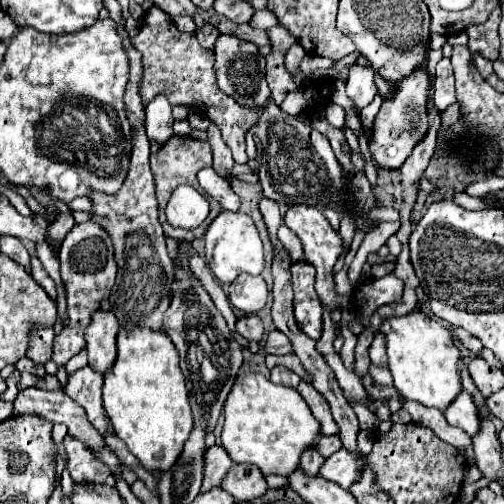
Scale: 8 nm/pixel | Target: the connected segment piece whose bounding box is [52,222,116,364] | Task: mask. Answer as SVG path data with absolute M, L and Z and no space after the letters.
M96 222L76 224L66 234L66 238L62 242L62 248L58 252L58 258L60 258L62 282L66 286L70 326L54 338L52 360L56 364L66 364L74 354L78 354L86 346L84 330L90 324L90 318L92 318L94 310L100 308L100 302L110 296L110 290L114 286L116 262L114 262L112 238L110 238L110 234L106 234L106 230L102 230L102 226L96 226Z

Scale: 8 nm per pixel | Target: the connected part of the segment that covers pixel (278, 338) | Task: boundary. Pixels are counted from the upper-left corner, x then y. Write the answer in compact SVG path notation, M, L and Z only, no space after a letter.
M272 330L268 334L268 340L266 340L266 352L286 354L288 350L290 350L290 340L280 330Z

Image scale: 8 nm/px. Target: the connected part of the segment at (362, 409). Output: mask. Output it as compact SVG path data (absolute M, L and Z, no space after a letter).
M349 401L349 404L354 408L354 412L359 420L360 429L375 432L380 424L376 415L369 411L366 406L356 404L353 401Z

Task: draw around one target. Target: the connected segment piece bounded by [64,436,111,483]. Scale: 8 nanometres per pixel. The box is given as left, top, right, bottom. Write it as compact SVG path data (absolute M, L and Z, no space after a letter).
M66 436L64 438L64 448L66 448L66 470L70 472L72 480L79 483L83 480L104 483L106 478L111 475L106 464L94 460L94 456L86 450L82 442L76 442L74 438Z

